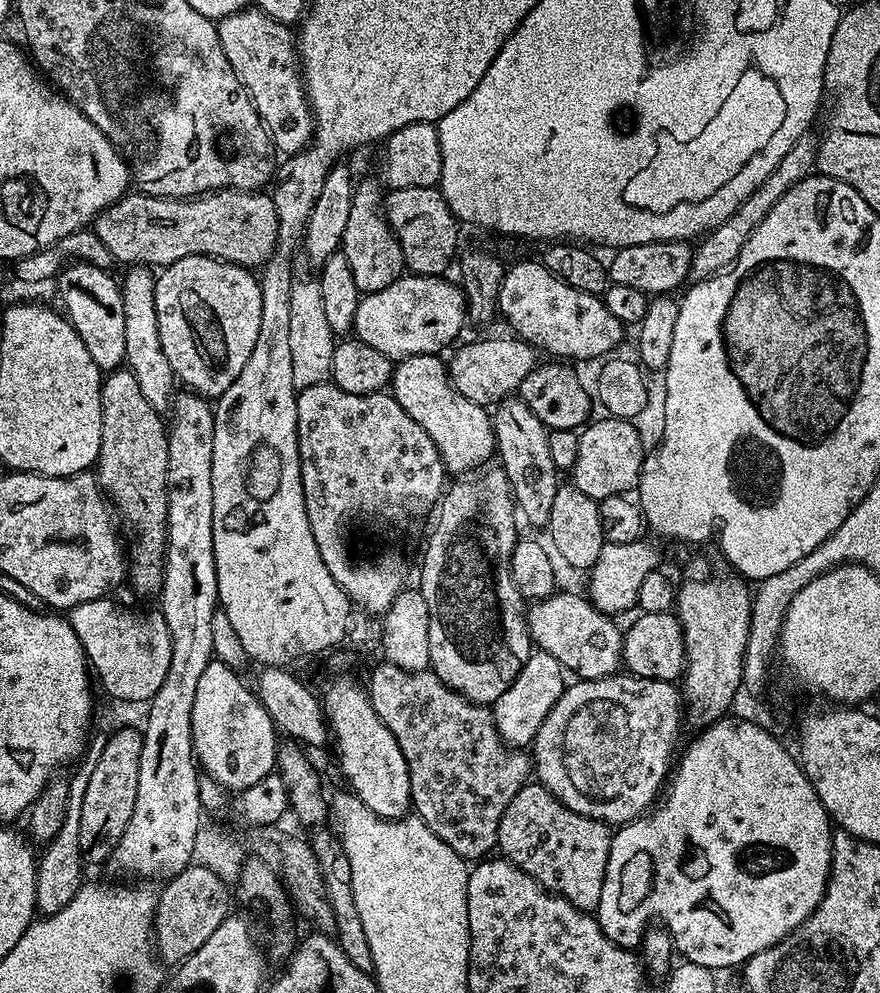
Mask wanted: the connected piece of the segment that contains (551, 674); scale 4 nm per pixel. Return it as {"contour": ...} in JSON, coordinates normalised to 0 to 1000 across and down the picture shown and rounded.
{"contour":[[[613,655],[606,656],[598,666],[598,672],[593,678],[593,689],[595,685],[595,697],[580,695],[570,699],[564,708],[558,710],[559,722],[564,728],[564,734],[568,744],[580,753],[590,753],[603,750],[609,741],[611,731],[625,719],[630,707],[640,699],[643,692],[643,674],[636,670],[634,663]]]}

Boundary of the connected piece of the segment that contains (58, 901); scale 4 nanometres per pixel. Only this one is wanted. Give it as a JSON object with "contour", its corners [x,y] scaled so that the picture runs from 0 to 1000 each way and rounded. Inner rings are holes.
{"contour":[[[117,740],[108,741],[99,746],[85,770],[86,778],[81,778],[77,787],[75,824],[70,824],[70,832],[66,840],[61,840],[56,850],[49,851],[41,867],[41,916],[45,922],[66,920],[66,916],[70,916],[70,912],[75,912],[75,908],[80,908],[80,904],[84,904],[84,900],[89,900],[89,896],[98,888],[95,882],[98,867],[93,860],[93,852],[89,852],[89,839],[93,833],[93,803],[98,800],[102,779],[107,779],[107,771],[111,771],[111,763],[116,760],[116,751],[119,747]]]}

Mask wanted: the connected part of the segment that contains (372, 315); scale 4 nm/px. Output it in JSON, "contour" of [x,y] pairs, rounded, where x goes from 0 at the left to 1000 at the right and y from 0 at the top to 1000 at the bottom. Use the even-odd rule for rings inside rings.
{"contour":[[[453,278],[434,292],[410,297],[407,316],[402,316],[400,334],[403,341],[425,348],[447,365],[464,359],[493,359],[526,332],[530,327],[530,303],[526,293],[509,280],[499,278]]]}

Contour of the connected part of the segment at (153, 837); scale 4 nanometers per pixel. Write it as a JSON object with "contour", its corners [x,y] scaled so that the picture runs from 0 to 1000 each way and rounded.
{"contour":[[[205,393],[199,396],[193,408],[193,426],[191,433],[191,509],[189,510],[189,546],[186,547],[186,585],[180,597],[180,615],[186,620],[189,630],[192,631],[193,638],[193,673],[189,678],[188,686],[180,692],[180,697],[173,701],[167,710],[168,726],[161,729],[164,746],[161,747],[161,767],[157,767],[157,804],[152,804],[152,820],[148,824],[148,832],[143,832],[143,840],[134,848],[134,852],[128,856],[125,863],[125,871],[132,878],[145,882],[141,884],[163,884],[165,887],[190,888],[197,882],[201,882],[205,877],[218,869],[217,861],[220,855],[222,841],[230,833],[230,815],[226,806],[226,788],[228,778],[225,776],[225,766],[218,756],[218,716],[220,715],[220,699],[225,699],[225,686],[230,684],[230,675],[243,663],[242,660],[242,631],[241,623],[248,613],[248,582],[245,581],[245,567],[243,566],[243,485],[241,484],[241,470],[243,469],[243,421],[245,420],[242,408],[225,395],[217,393]]]}

